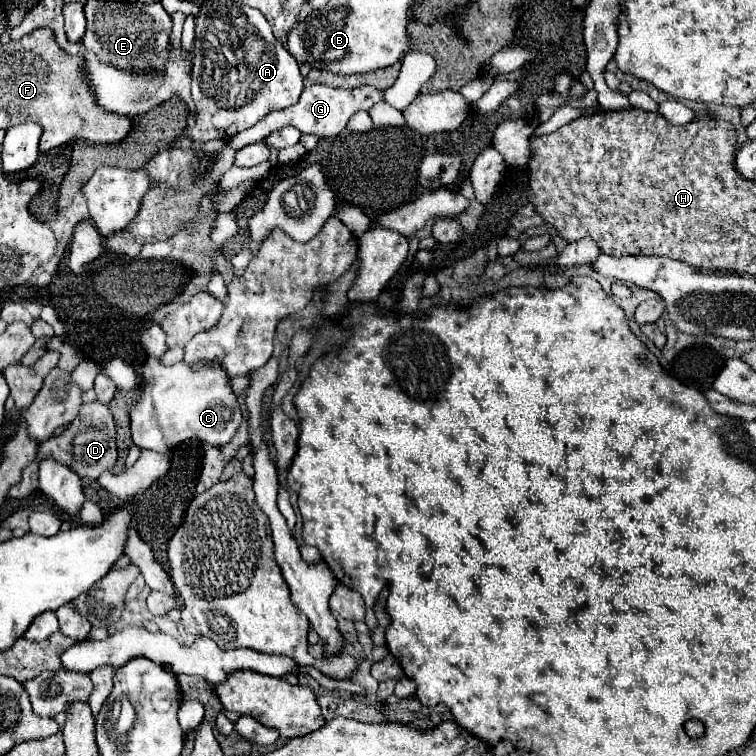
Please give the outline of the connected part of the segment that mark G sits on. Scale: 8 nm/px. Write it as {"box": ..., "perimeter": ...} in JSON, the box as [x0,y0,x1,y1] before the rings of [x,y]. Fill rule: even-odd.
{"box":[228,83,382,151],"perimeter":[[[310,83],[300,101],[292,107],[286,107],[286,109],[280,109],[280,111],[272,111],[268,113],[260,123],[256,123],[254,127],[246,129],[246,131],[240,131],[236,137],[232,137],[228,141],[228,147],[238,151],[242,149],[244,145],[250,145],[254,141],[260,141],[264,135],[268,135],[270,131],[276,131],[280,127],[286,127],[286,125],[292,125],[296,127],[300,133],[312,133],[316,137],[336,137],[348,123],[350,115],[356,113],[356,111],[368,111],[372,105],[376,105],[378,101],[382,101],[382,93],[374,87],[356,87],[356,89],[334,89],[334,87],[326,87],[326,85],[316,85],[316,83]]]}

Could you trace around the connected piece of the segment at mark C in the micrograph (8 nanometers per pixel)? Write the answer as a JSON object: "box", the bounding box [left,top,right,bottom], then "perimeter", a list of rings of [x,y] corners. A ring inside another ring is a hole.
{"box":[130,357,242,453],"perimeter":[[[150,357],[142,365],[140,393],[140,399],[130,409],[132,445],[140,449],[166,453],[186,439],[200,439],[204,443],[212,443],[212,447],[222,447],[234,437],[242,421],[240,403],[230,391],[228,375],[218,363],[194,367],[176,363],[172,367],[164,367],[156,357]]]}

